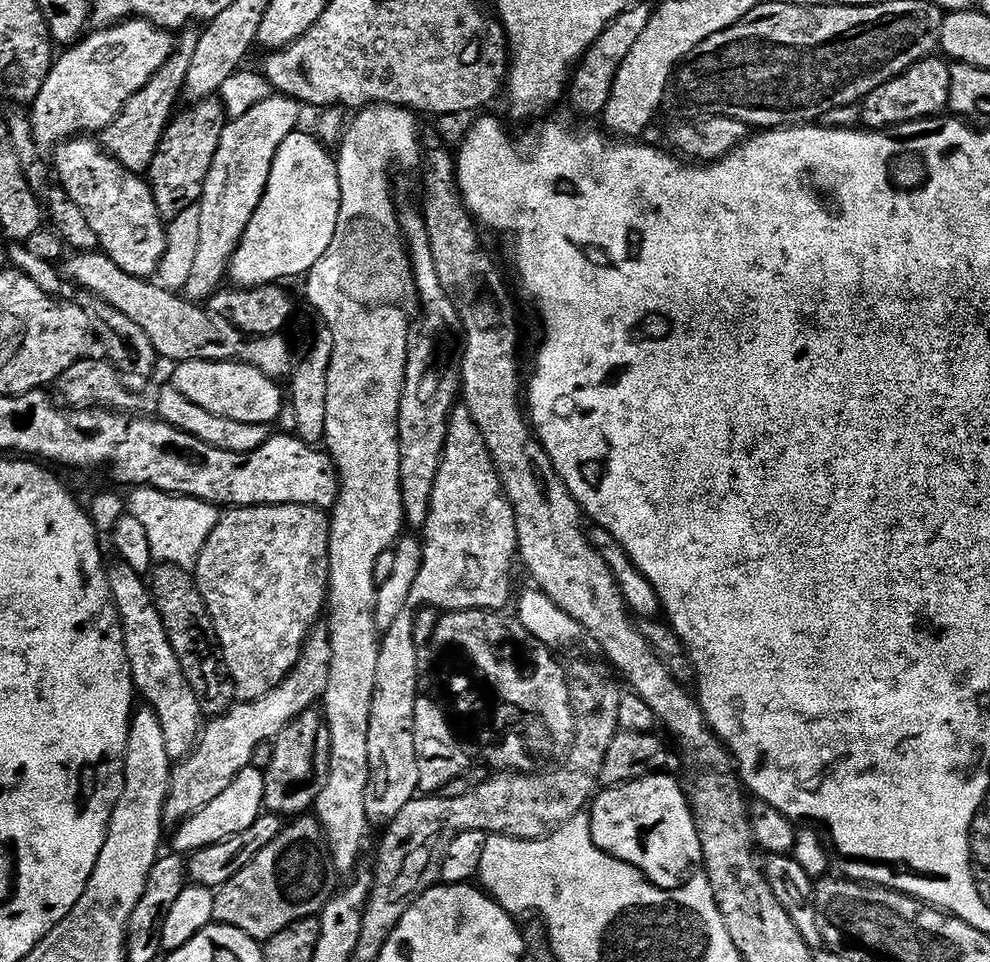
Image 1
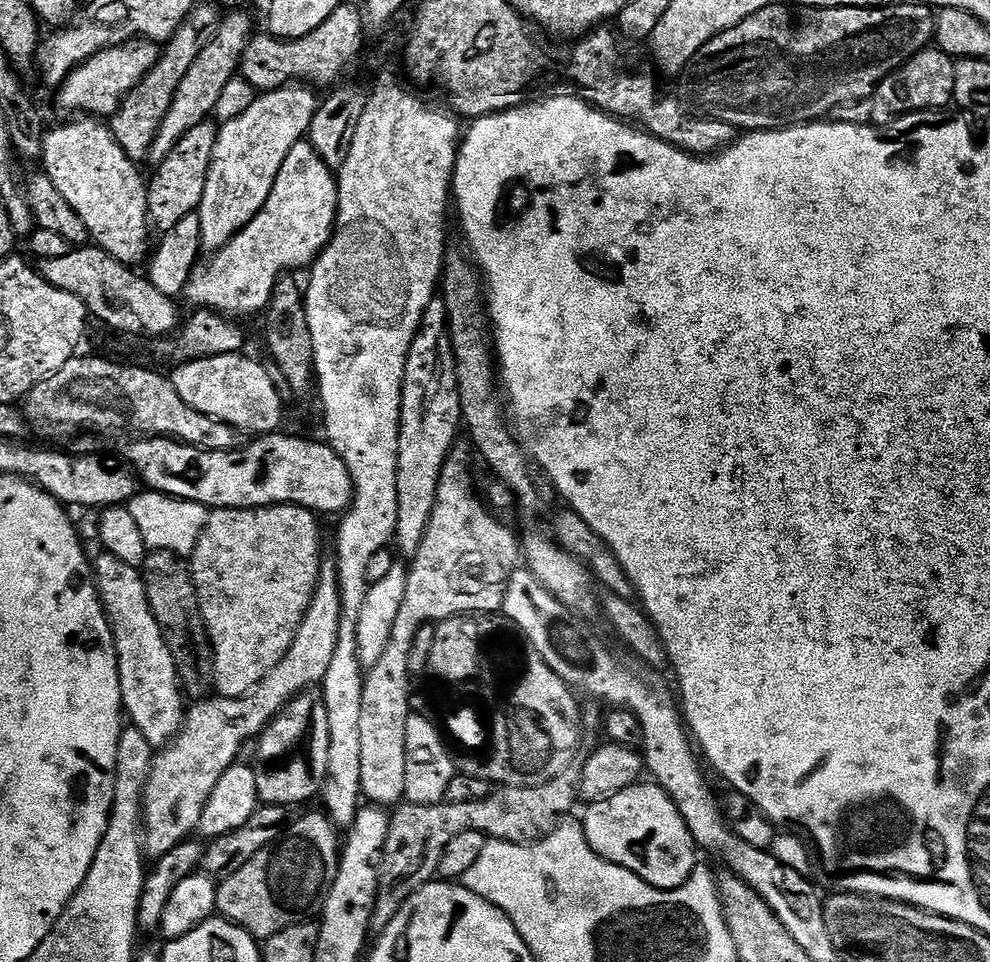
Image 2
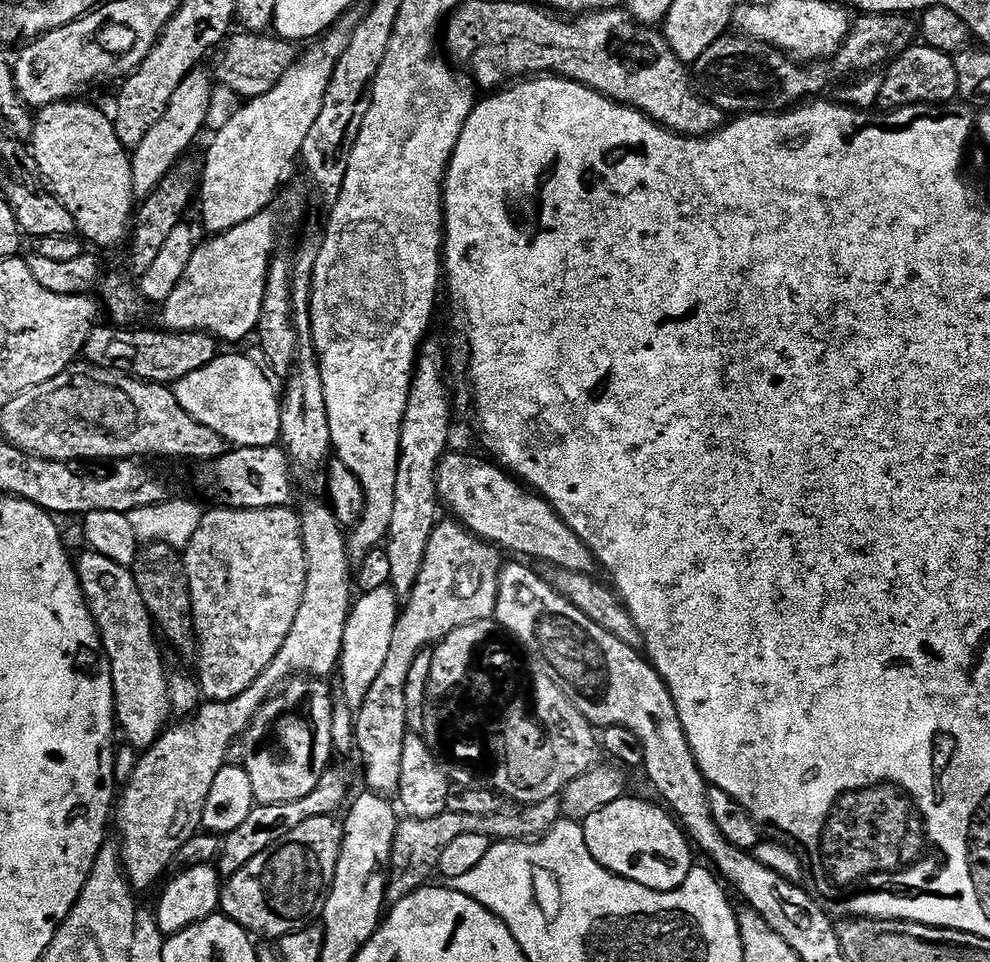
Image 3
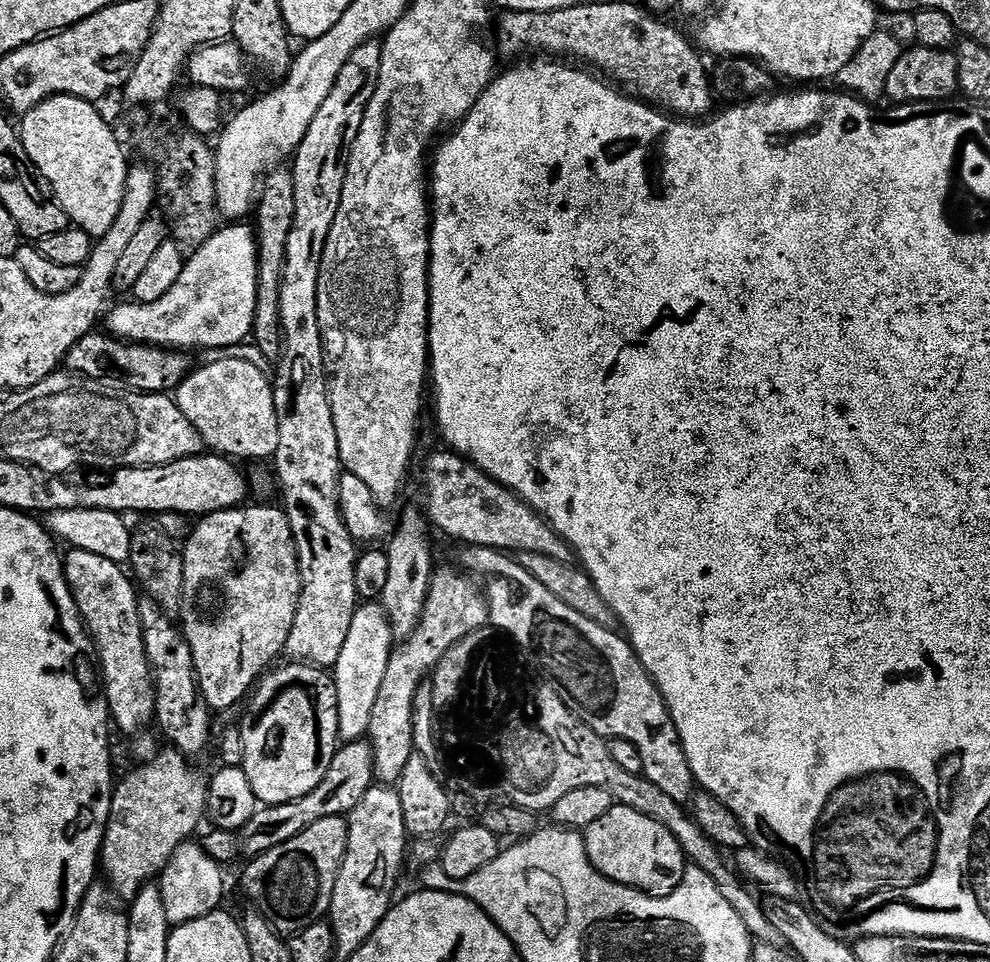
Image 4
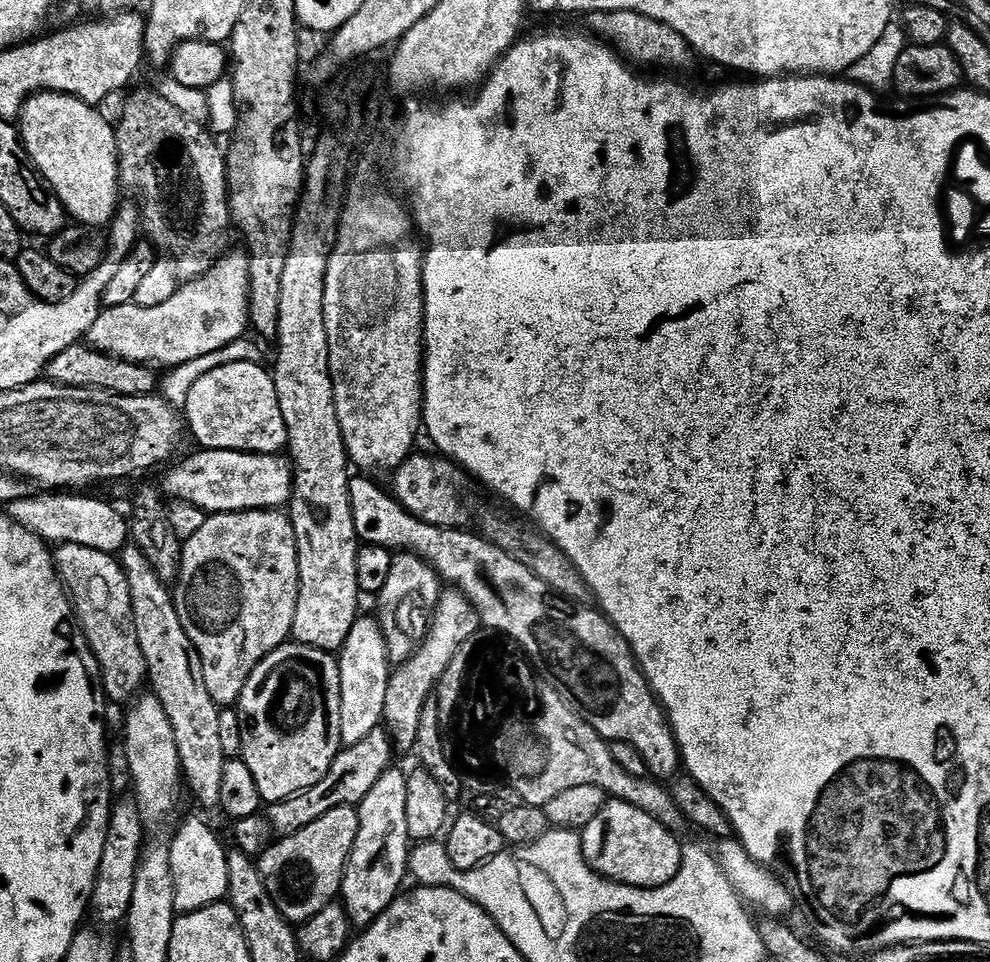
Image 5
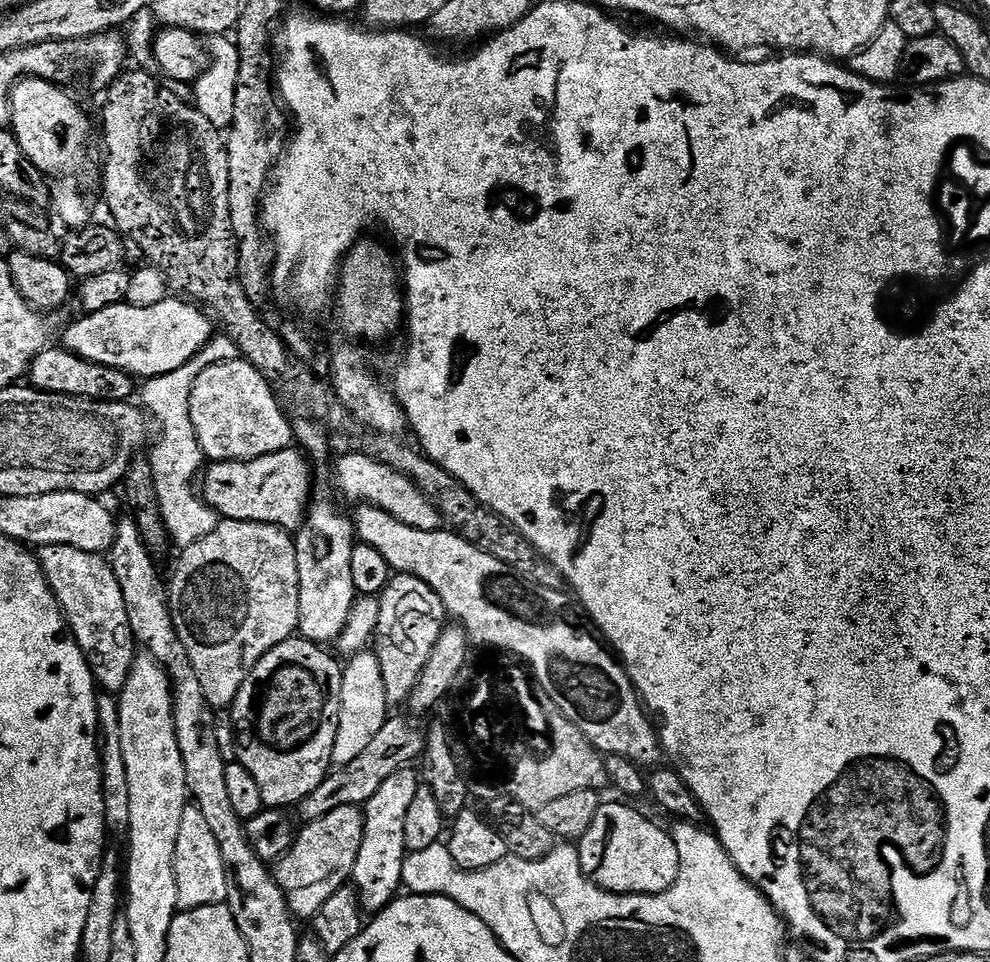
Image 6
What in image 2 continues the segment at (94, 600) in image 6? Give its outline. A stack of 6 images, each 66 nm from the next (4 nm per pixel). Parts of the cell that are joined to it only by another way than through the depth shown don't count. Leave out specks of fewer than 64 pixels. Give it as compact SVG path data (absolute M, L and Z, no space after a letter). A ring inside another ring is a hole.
M100 554L94 560L94 579L114 634L118 678L127 719L128 716L132 719L129 720L131 727L140 731L152 749L167 748L184 724L186 696L174 658L170 658L170 646L166 646L166 638L162 638L162 630L158 630L158 618L154 618L154 610L150 610L141 569Z

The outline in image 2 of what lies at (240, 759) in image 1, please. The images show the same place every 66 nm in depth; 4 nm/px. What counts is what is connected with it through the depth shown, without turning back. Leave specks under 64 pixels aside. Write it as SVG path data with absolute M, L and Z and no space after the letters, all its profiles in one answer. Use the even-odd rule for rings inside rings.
M321 567L314 598L282 662L278 662L278 666L274 666L274 670L270 670L270 674L266 674L266 678L244 696L217 695L216 700L200 698L193 703L196 704L193 708L191 705L187 709L180 733L167 748L159 749L153 755L150 778L144 787L142 839L149 857L170 854L174 846L189 839L200 827L202 810L206 810L214 786L218 786L222 774L237 763L243 744L255 741L295 696L323 685L326 670L330 670L338 646L341 614L342 598L336 569Z

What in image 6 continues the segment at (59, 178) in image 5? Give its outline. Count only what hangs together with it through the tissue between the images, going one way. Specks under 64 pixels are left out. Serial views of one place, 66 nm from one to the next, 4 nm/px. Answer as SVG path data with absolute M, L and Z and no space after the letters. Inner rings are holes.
M27 76L19 80L12 91L12 122L10 130L18 138L18 146L38 166L45 177L64 176L60 178L72 178L76 176L88 164L88 139L92 136L92 128L88 125L88 116L60 89L59 83L50 80L39 80L37 76Z

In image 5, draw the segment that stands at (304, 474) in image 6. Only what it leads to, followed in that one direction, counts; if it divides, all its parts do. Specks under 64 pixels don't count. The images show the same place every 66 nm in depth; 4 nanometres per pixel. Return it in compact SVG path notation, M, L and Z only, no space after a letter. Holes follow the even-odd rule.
M205 448L196 450L181 468L176 468L162 484L162 492L169 501L189 504L205 514L218 512L270 512L280 510L292 499L292 466L283 455L267 452L234 452Z

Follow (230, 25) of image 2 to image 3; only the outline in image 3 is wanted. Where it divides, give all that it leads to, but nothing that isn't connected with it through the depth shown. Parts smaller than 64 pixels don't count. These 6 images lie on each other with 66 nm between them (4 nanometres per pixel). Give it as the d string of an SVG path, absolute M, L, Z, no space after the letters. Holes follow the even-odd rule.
M198 67L188 72L182 80L181 86L175 90L170 98L170 106L166 114L147 131L145 138L133 151L132 161L132 188L136 192L137 201L143 202L155 191L156 187L167 178L179 163L180 157L194 142L198 134L206 127L208 108L210 108L211 94L214 82L211 75Z

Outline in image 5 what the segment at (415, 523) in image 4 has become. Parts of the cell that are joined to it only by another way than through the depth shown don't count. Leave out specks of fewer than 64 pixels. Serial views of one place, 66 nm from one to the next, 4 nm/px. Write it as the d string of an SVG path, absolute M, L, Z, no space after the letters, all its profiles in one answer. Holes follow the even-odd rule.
M393 555L386 586L382 586L378 597L380 629L384 632L388 659L393 665L404 665L420 647L425 634L428 633L428 627L432 624L432 616L436 612L441 595L440 577L421 556Z

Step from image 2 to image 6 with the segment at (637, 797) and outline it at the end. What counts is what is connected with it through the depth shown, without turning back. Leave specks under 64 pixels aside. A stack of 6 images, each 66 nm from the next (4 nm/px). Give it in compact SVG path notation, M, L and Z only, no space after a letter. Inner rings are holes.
M608 802L601 803L598 814L594 814L594 822L590 822L590 830L586 830L586 834L580 841L578 841L578 851L580 854L580 865L582 870L587 874L589 880L593 880L595 884L604 888L608 892L617 892L619 896L653 896L659 892L670 890L670 886L674 886L674 882L680 873L680 855L676 849L676 843L672 840L671 835L667 831L663 832L658 825L652 820L647 820L642 813L636 808L631 808L631 803L620 802L624 804L608 804Z

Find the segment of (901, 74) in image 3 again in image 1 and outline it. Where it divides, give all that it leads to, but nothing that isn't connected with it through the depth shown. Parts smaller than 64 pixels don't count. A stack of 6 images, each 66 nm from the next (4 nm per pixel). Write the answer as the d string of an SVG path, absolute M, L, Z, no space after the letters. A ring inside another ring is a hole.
M929 58L910 66L898 78L878 86L859 105L858 111L868 130L887 130L898 124L909 124L915 120L926 120L941 115L948 108L950 98L950 64L947 59Z

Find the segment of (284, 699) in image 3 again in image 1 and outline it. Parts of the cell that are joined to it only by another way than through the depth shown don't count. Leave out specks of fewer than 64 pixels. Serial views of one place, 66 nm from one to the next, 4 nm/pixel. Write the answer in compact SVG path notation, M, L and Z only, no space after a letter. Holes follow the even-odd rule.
M309 710L297 716L295 720L292 720L282 731L278 733L273 743L273 758L270 759L268 768L263 769L264 773L264 807L269 813L277 816L283 816L285 818L299 818L309 811L315 805L318 794L322 790L324 785L324 779L328 777L328 763L332 757L332 747L330 746L330 730L328 729L328 721L324 719L323 715L319 711Z

